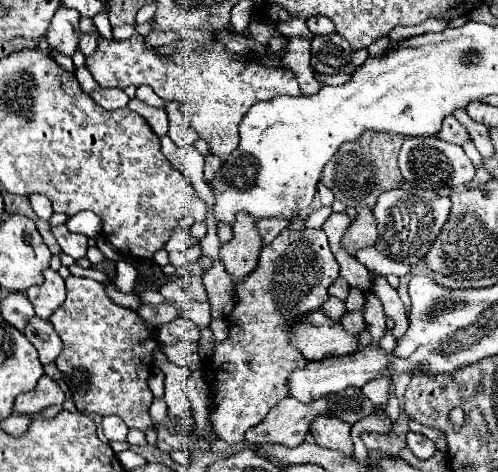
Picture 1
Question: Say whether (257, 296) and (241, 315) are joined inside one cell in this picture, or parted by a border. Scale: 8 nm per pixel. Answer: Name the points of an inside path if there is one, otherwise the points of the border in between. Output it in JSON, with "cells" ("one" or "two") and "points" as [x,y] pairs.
{"cells":"one","points":[[251,307]]}

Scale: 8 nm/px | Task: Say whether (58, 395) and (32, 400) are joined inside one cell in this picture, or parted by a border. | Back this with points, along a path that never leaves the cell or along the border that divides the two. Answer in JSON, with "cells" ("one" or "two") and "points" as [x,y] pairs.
{"cells":"one","points":[[45,401]]}

